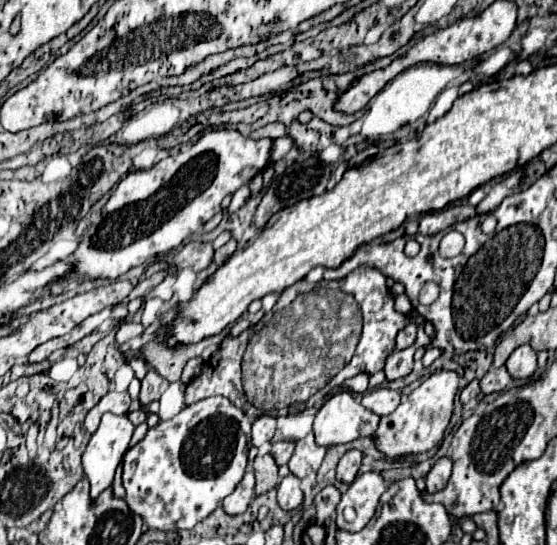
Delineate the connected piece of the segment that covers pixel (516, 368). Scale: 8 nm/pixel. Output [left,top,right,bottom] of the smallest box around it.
[506,344,536,380]

